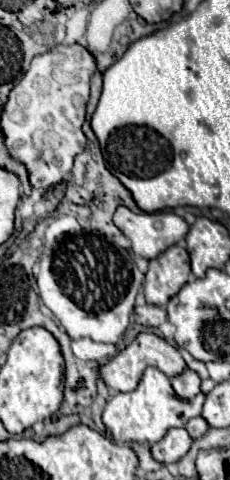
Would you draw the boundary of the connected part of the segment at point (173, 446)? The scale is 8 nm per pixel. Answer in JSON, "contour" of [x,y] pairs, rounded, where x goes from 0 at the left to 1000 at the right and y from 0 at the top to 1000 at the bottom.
{"contour":[[[739,892],[722,908],[661,929],[661,950],[704,967],[774,963],[817,942],[826,921],[835,913],[817,908],[809,892]]]}

